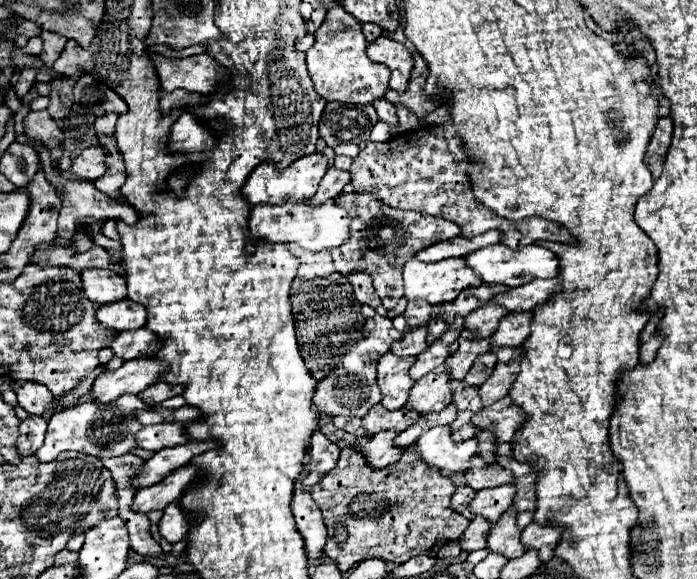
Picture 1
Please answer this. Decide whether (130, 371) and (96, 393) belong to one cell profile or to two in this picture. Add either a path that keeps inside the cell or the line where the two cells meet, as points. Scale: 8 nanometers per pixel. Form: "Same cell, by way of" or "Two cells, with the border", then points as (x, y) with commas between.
Same cell, by way of (113, 378)

